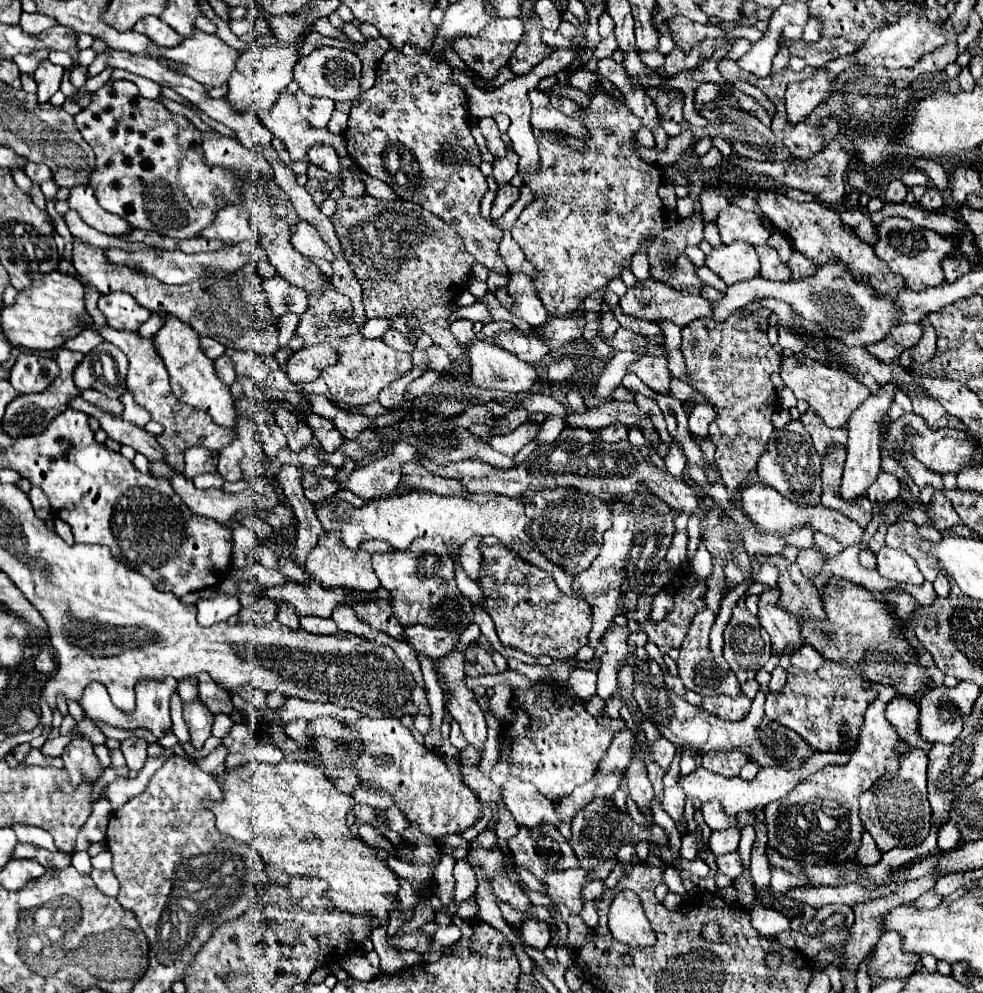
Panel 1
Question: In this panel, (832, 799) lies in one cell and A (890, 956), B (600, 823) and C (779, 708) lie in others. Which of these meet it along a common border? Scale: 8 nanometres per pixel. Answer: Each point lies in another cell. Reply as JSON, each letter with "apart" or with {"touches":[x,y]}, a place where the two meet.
{"A":"apart","B":"apart","C":{"touches":[865,710]}}

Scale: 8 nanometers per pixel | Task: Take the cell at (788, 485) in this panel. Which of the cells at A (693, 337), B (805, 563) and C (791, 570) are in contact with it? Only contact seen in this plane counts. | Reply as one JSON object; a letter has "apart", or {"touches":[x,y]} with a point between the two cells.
{"A":{"touches":[763,449]},"B":"apart","C":"apart"}

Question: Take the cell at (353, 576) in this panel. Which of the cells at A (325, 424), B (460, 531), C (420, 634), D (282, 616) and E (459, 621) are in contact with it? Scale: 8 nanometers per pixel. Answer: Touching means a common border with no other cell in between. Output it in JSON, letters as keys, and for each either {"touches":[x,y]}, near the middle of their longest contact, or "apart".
{"A":"apart","B":{"touches":[342,540]},"C":"apart","D":"apart","E":{"touches":[375,573]}}

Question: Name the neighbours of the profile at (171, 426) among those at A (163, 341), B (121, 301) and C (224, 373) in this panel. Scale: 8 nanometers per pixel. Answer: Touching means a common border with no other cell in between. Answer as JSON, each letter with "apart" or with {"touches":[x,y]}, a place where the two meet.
{"A":{"touches":[182,402]},"B":{"touches":[119,329]},"C":"apart"}

